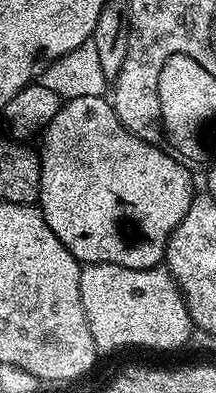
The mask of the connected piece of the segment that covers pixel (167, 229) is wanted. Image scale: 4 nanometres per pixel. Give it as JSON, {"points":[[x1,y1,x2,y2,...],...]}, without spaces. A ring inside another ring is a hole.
{"points":[[105,95,93,96,92,98,72,98,65,101,61,110,48,122,48,126,41,133,42,148,40,147,40,194,38,195,37,207,42,217,48,222,52,234,64,242,64,246,78,259,79,264,115,264,132,270,144,270,145,268,159,267,166,258,166,243,171,234,180,226,184,214,188,214,188,206,194,200,195,193,190,181,191,169,181,164,176,158,172,158,162,148,152,146,144,142,136,134,132,134,118,121,118,115,114,113,111,101]]}

